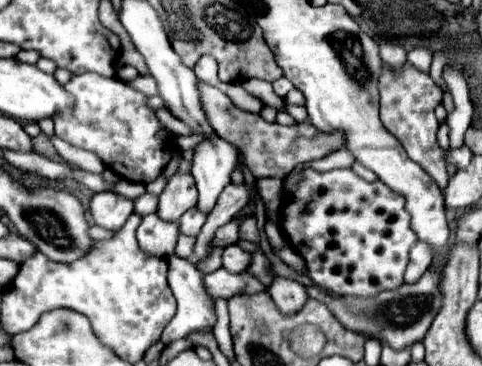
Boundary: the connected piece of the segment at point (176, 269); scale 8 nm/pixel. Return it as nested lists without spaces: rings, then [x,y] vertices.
[[[172,256],[168,258],[170,264],[170,272],[168,272],[168,284],[174,292],[174,298],[178,302],[178,312],[172,318],[172,322],[164,328],[162,332],[162,342],[170,344],[174,340],[180,340],[184,336],[188,336],[188,332],[196,332],[196,330],[204,330],[204,328],[212,328],[216,322],[216,314],[214,314],[214,300],[206,294],[204,282],[202,282],[202,274],[196,270],[196,266],[190,260]]]

